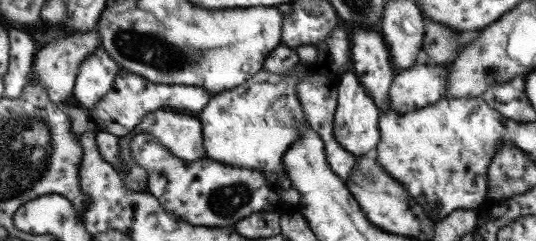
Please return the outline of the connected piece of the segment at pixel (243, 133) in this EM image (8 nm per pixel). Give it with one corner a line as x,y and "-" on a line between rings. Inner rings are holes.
335,26
324,41
313,45
317,54
314,62
298,60
298,65
284,76
258,70
242,85
212,95
204,109
197,114
205,156
220,164
259,170
266,183
278,192
283,205
295,209
298,192
294,191
281,167
281,154
303,134
307,126
295,89
304,74
320,74
330,79
330,70
340,78
351,66
349,45
346,30

